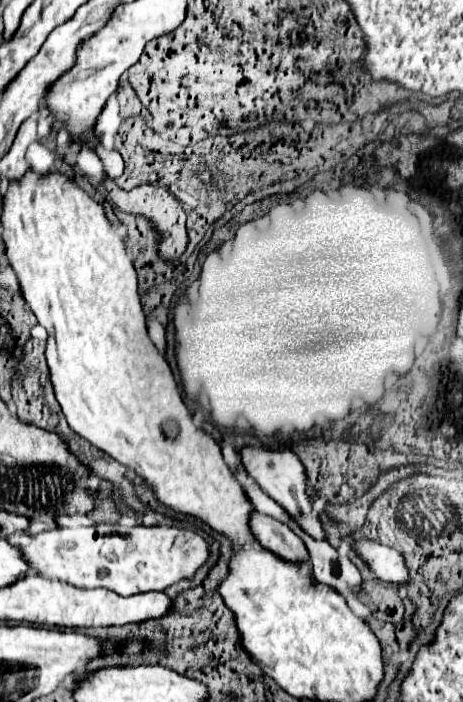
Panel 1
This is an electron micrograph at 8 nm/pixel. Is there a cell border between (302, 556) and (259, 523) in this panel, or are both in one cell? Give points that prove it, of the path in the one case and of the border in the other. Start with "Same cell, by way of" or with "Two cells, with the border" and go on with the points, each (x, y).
Same cell, by way of (291, 553)

